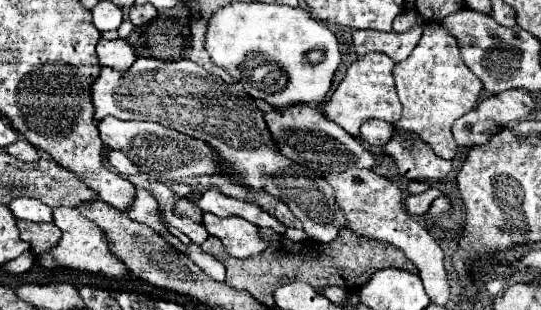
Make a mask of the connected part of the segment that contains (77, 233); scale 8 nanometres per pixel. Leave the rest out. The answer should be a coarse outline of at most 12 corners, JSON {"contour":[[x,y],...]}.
{"contour":[[55,208],[61,240],[37,256],[43,268],[123,278],[125,262],[79,208]]}

